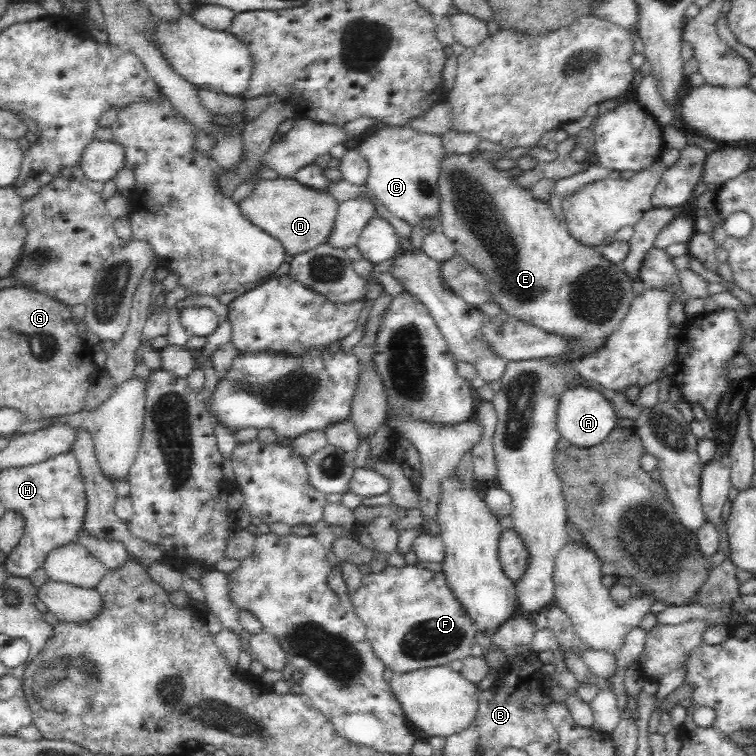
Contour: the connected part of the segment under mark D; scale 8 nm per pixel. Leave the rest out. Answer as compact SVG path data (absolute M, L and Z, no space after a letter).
M277 177L256 183L254 190L239 202L239 209L246 220L279 240L285 254L294 256L326 242L339 203L329 193L306 189L293 177Z

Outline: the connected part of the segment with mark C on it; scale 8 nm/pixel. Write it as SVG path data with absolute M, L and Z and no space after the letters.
M389 125L370 133L357 149L369 164L368 189L390 214L411 227L438 218L441 199L437 178L439 162L446 153L442 136L418 134L411 128Z

